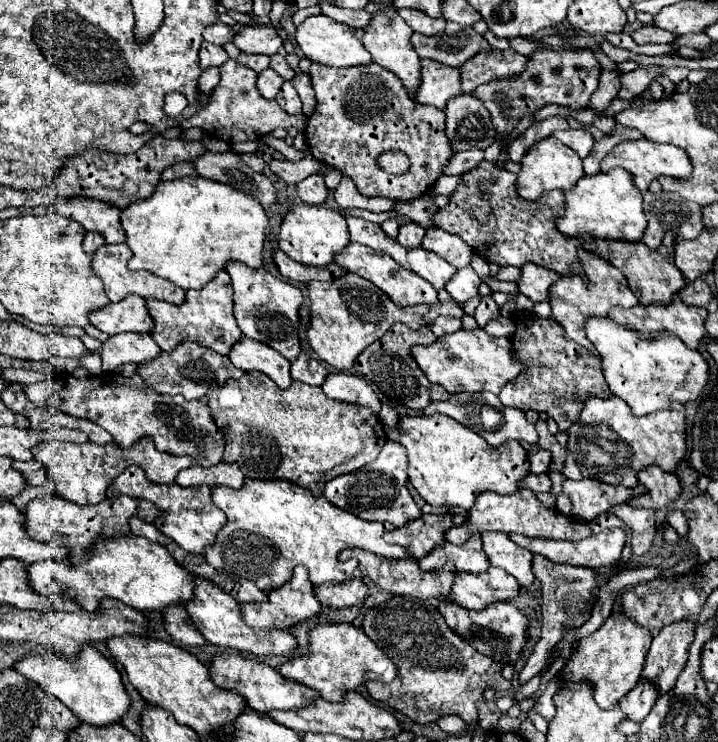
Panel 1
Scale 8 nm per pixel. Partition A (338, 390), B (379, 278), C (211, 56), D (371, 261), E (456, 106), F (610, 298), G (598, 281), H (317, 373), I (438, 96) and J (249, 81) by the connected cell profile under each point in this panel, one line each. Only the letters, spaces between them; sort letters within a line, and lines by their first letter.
A
B D
C
E
F G
H
I
J

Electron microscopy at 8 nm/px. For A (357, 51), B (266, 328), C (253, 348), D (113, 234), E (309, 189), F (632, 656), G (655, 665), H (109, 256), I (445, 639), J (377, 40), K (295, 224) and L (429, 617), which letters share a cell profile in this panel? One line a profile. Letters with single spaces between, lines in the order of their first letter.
A
B
C
D
E
F
G
H
I L
J
K

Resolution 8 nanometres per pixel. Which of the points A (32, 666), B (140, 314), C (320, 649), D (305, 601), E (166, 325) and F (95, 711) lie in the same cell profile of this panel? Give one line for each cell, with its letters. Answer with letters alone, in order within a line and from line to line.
A F
B
C
D
E

